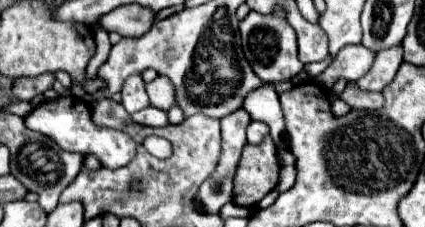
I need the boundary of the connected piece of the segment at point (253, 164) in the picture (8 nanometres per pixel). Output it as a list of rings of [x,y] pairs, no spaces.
[[[271,136],[257,148],[243,148],[239,166],[235,170],[233,202],[239,206],[255,206],[269,194],[279,180],[279,164],[275,158],[275,144]]]

